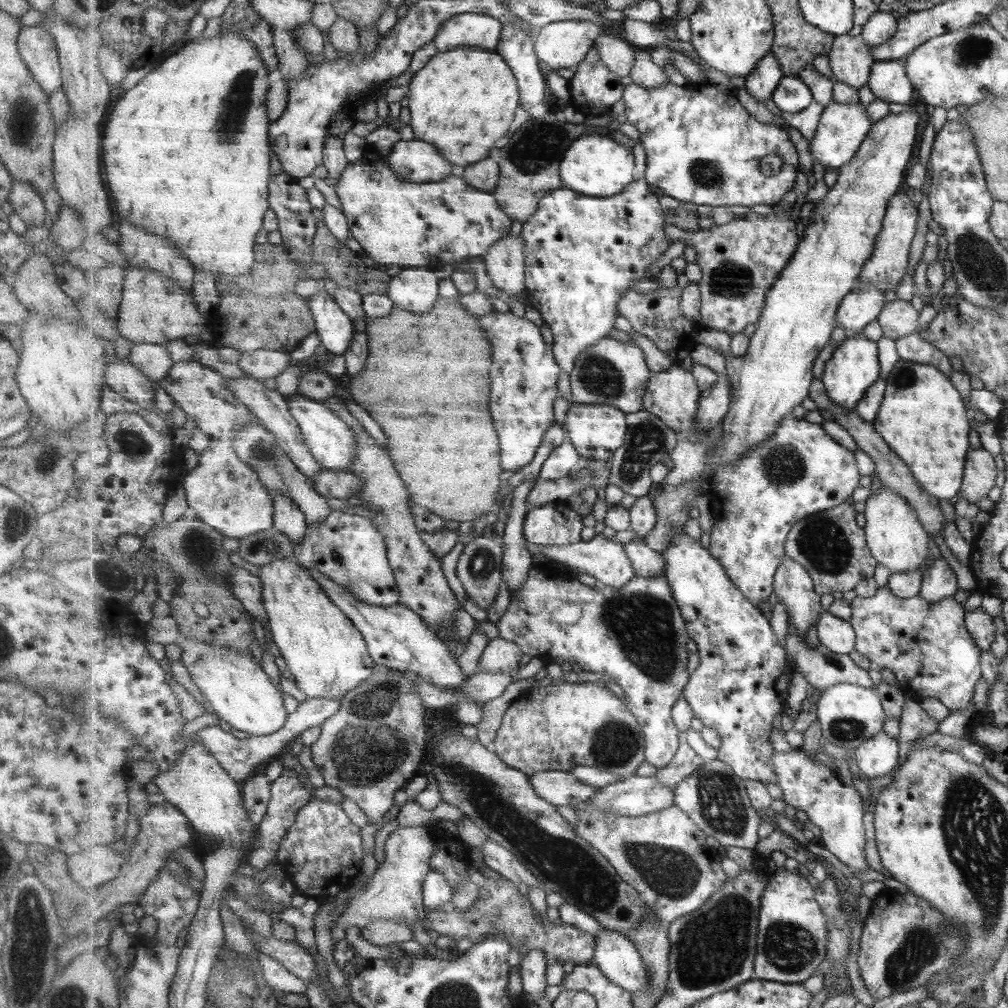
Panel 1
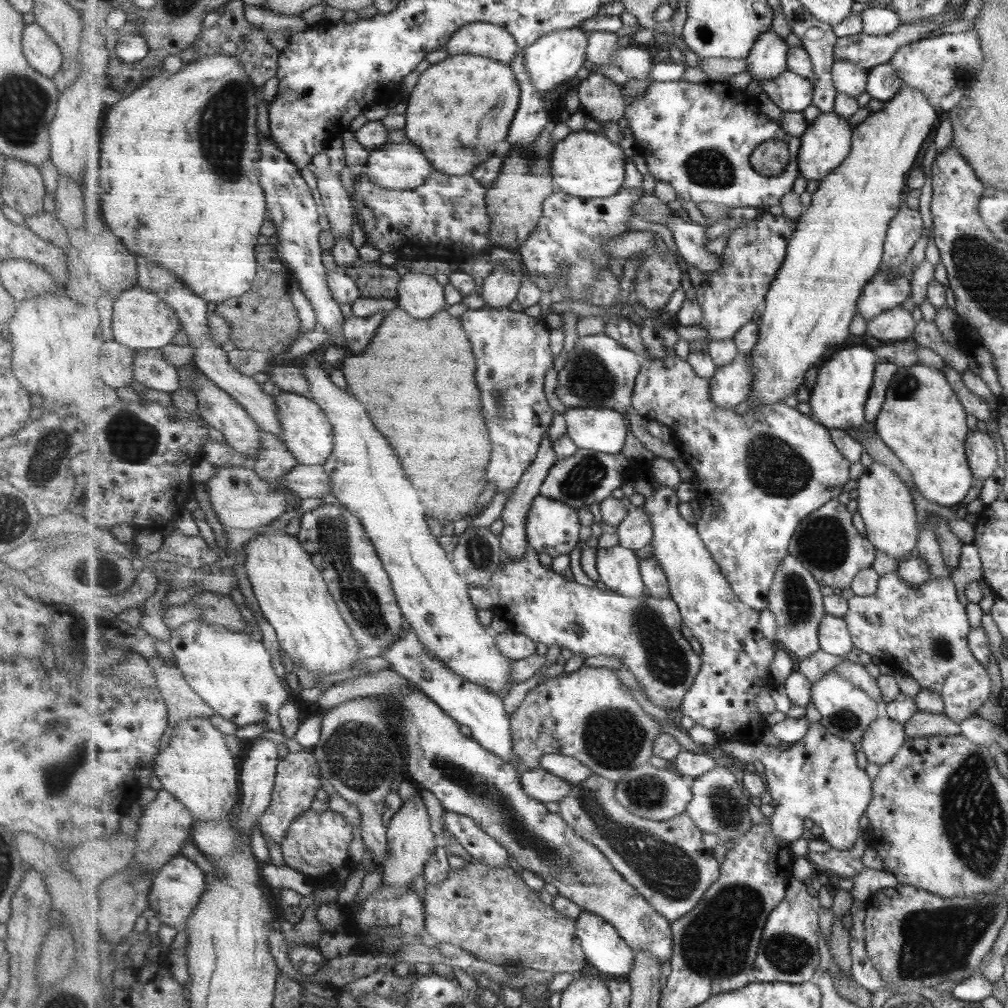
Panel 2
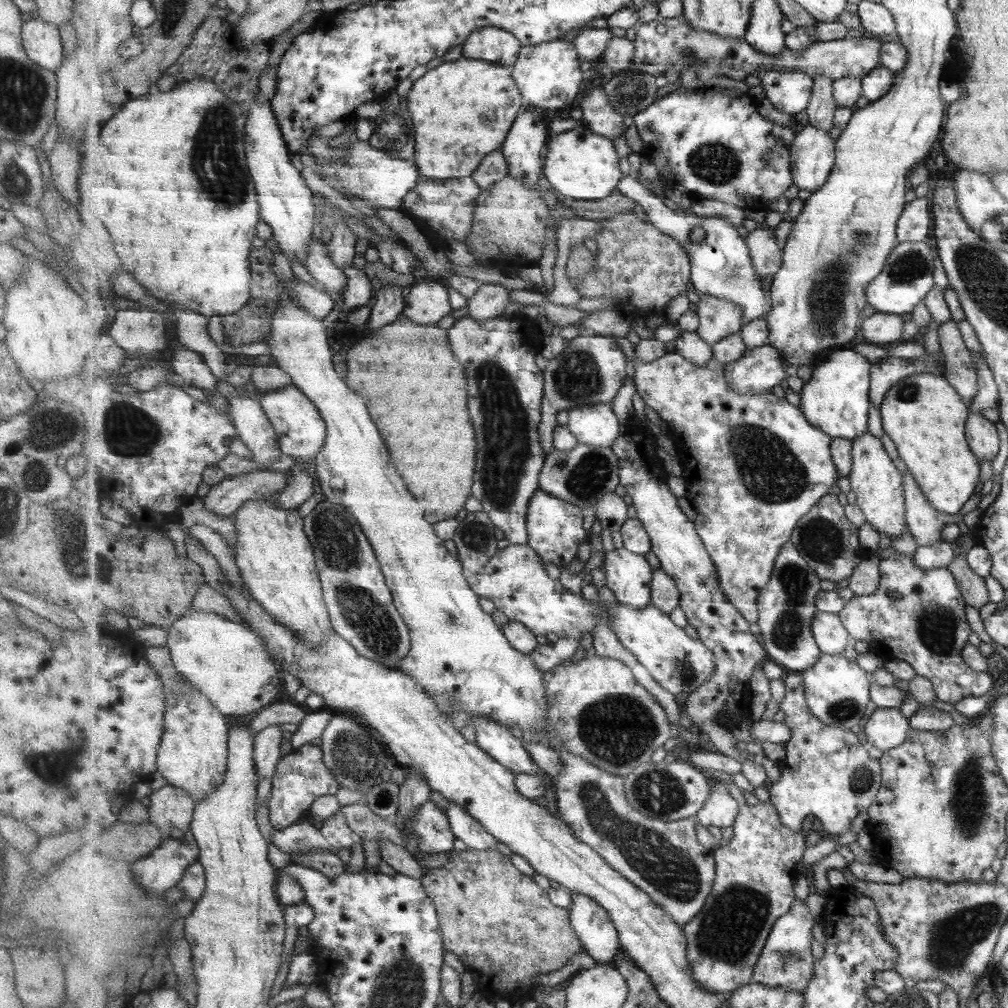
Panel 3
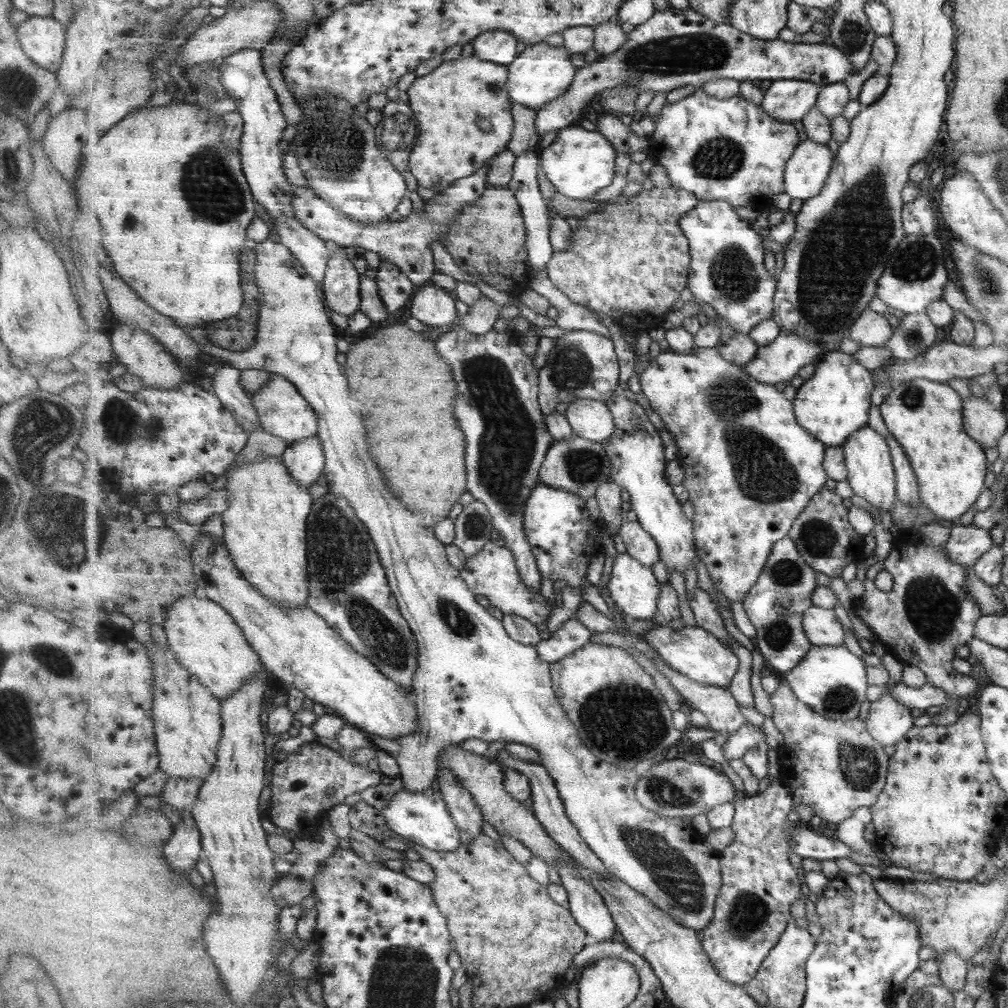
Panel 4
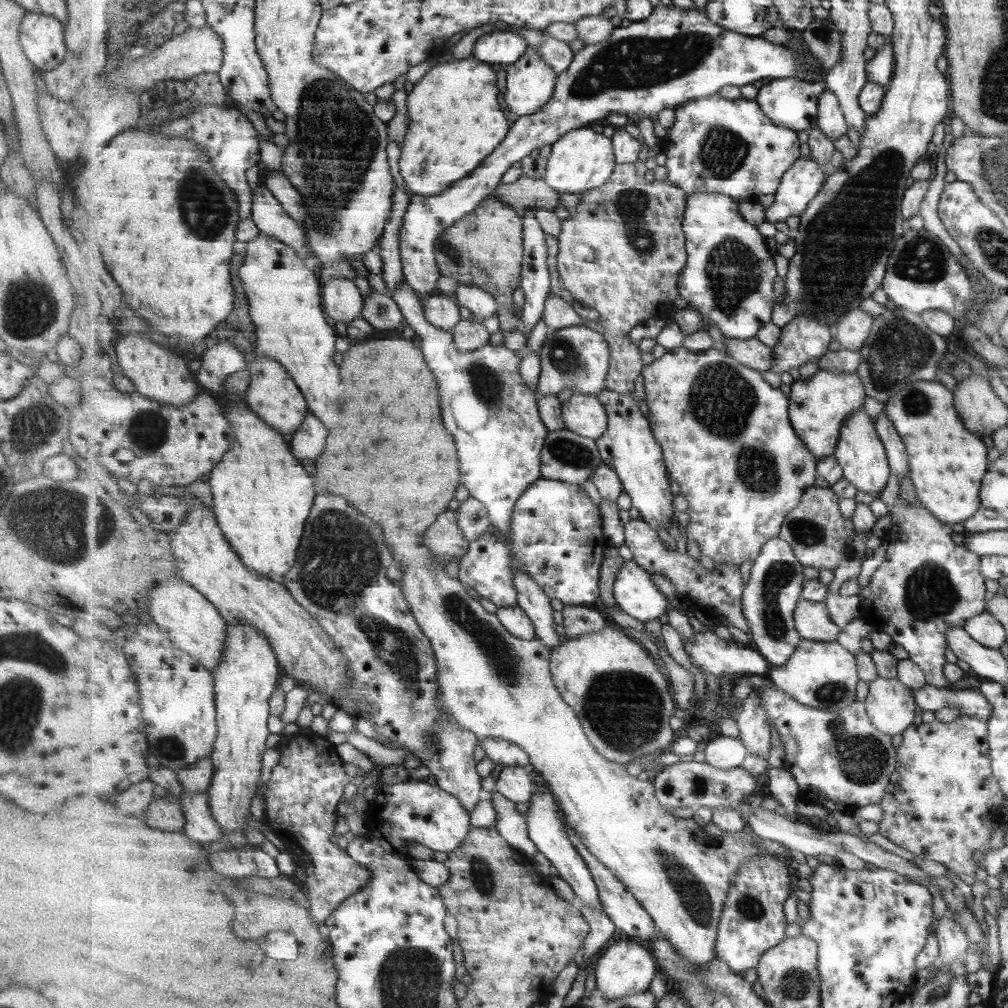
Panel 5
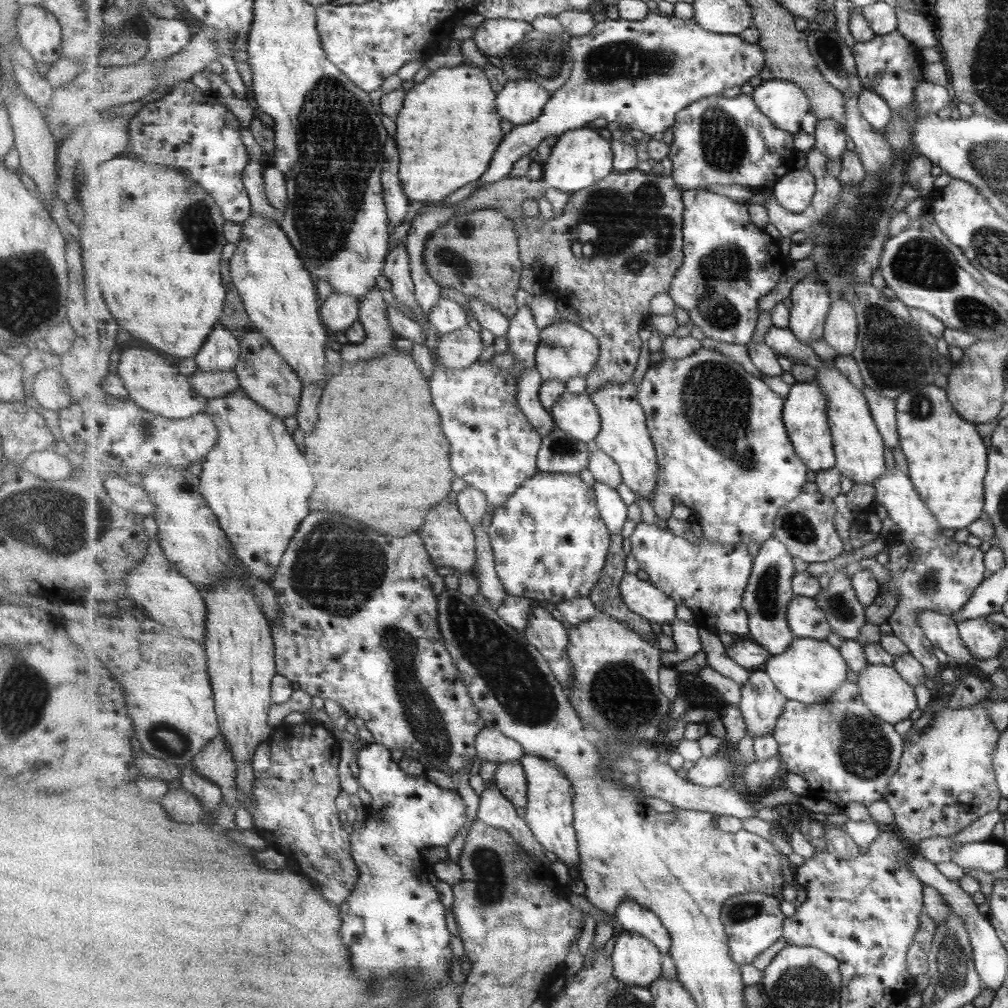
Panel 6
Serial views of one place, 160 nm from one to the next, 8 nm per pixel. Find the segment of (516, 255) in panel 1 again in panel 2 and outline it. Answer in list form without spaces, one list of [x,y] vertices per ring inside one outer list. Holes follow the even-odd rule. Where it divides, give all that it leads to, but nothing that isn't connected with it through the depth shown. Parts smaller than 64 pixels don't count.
[[[501,263],[483,280],[482,296],[485,307],[507,307],[518,297],[521,289],[522,276]]]

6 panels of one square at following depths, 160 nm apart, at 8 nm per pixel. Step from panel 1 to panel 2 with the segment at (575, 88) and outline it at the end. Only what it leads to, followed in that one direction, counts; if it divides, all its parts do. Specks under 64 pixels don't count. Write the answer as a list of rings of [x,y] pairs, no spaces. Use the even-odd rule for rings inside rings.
[[[591,71],[577,89],[583,113],[599,126],[626,117],[622,85],[615,84],[601,72]]]

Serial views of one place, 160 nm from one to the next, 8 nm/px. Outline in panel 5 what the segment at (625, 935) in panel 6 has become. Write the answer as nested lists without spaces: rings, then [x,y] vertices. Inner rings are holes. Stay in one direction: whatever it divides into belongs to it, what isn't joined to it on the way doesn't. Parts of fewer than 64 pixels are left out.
[[[621,941],[611,945],[598,959],[594,977],[596,988],[606,996],[607,1000],[627,998],[633,994],[639,994],[649,990],[653,978],[657,976],[658,962],[649,948],[643,948],[633,941]]]

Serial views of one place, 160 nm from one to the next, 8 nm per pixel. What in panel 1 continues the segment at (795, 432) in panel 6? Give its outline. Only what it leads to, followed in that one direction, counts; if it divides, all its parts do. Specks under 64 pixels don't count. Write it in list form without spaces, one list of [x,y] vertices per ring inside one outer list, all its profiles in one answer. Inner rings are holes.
[[[853,336],[842,341],[827,360],[822,382],[835,404],[855,411],[859,401],[866,396],[866,391],[881,378],[879,345],[867,338]]]

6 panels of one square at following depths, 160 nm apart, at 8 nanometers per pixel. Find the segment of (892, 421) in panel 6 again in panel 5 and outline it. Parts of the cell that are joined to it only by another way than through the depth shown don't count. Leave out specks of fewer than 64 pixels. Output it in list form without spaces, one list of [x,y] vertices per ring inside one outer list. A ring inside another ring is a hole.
[[[885,408],[878,415],[876,429],[886,446],[886,451],[890,458],[891,472],[895,474],[898,480],[902,480],[906,474],[909,475],[908,456],[904,444],[893,428]]]

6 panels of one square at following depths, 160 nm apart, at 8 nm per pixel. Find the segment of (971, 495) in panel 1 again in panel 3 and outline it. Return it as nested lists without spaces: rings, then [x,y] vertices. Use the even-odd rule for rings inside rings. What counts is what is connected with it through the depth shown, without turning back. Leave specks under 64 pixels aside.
[[[972,412],[967,417],[967,444],[975,450],[979,462],[989,462],[997,454],[997,434],[991,422],[987,422],[981,413]]]

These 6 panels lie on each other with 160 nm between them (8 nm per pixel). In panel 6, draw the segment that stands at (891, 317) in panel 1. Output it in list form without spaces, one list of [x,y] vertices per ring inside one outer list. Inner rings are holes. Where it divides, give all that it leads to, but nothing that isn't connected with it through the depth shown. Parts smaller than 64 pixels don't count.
[[[839,298],[832,303],[827,317],[824,340],[838,355],[852,355],[859,342],[858,311],[853,304]]]

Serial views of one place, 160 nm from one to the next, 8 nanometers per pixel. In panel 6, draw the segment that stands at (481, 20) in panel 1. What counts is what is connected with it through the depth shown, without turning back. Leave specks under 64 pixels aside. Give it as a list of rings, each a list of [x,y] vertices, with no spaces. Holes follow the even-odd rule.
[[[485,19],[474,33],[474,42],[485,56],[503,58],[512,48],[528,37],[533,38],[531,23],[511,19]]]

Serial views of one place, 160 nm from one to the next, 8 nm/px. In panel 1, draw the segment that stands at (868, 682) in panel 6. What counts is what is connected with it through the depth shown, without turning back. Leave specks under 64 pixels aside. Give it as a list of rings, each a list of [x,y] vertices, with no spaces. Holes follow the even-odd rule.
[[[883,732],[877,737],[870,738],[854,750],[857,765],[862,771],[863,778],[879,778],[887,776],[896,766],[897,740]]]

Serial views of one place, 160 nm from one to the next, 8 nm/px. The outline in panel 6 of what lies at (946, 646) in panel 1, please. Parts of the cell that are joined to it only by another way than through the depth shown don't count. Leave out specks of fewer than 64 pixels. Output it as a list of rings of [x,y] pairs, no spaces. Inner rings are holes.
[[[894,467],[894,471],[887,471],[872,486],[875,488],[875,503],[888,510],[892,524],[897,526],[896,536],[891,539],[889,561],[885,564],[890,571],[889,580],[880,584],[881,592],[897,594],[897,604],[892,606],[893,612],[887,623],[891,627],[891,635],[899,638],[908,654],[919,662],[924,675],[933,678],[941,666],[931,654],[933,648],[919,627],[917,616],[927,610],[947,617],[961,611],[984,581],[985,554],[980,552],[974,541],[958,543],[952,537],[941,535],[942,526],[926,503],[919,500],[905,471]]]

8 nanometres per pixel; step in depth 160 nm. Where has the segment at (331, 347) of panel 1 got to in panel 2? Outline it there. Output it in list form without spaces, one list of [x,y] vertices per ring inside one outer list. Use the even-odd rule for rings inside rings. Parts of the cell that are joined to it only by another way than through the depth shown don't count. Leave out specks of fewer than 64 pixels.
[[[259,132],[261,161],[259,161],[259,178],[267,197],[267,214],[277,226],[278,253],[288,269],[295,273],[302,291],[312,302],[317,313],[320,326],[330,336],[342,333],[341,326],[346,320],[339,301],[332,293],[328,279],[327,268],[323,266],[323,247],[320,243],[323,228],[319,224],[322,207],[315,202],[311,188],[307,186],[300,169],[291,162],[286,152],[283,152],[272,137],[263,137]]]

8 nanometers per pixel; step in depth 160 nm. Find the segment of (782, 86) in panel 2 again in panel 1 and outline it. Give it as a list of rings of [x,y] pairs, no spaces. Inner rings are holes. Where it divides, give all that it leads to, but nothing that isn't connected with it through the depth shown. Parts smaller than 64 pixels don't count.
[[[787,75],[779,83],[773,100],[783,115],[787,113],[797,114],[809,108],[814,102],[814,94],[802,78],[796,75]]]

